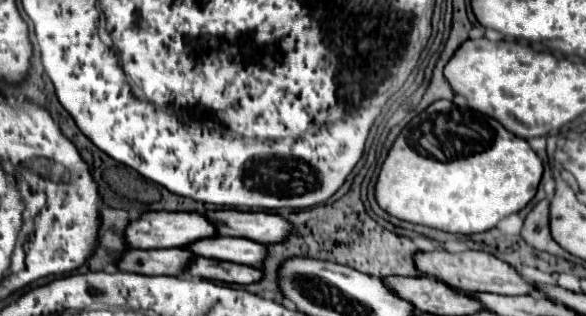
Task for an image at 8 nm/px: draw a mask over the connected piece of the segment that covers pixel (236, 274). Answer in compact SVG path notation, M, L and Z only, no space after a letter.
M195 258L193 264L187 270L193 276L215 280L215 282L227 282L227 284L253 284L263 278L263 270L235 264L235 262L223 262L213 258Z

